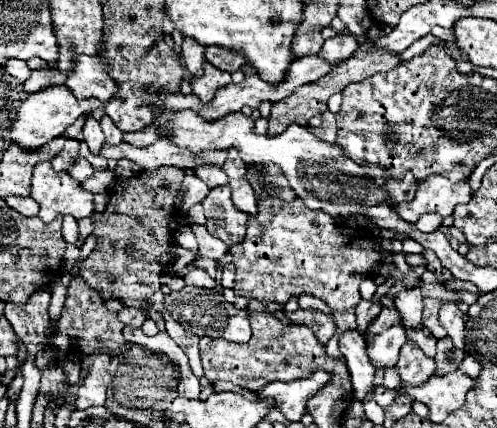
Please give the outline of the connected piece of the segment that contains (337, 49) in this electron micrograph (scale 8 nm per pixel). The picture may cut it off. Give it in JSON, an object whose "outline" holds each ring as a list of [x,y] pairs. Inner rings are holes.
{"outline":[[[344,32],[340,36],[334,36],[334,38],[326,40],[318,56],[324,58],[324,60],[328,60],[328,62],[338,64],[338,62],[350,58],[356,52],[356,48],[358,48],[358,40],[354,36],[350,36],[350,34]]]}

